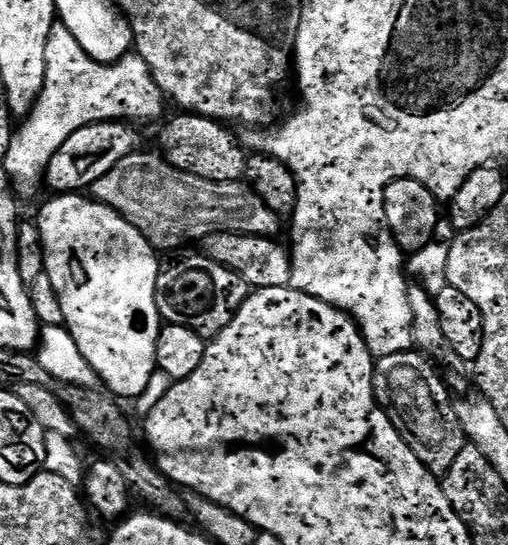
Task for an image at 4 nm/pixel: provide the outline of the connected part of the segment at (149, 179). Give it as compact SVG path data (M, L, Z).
M137 149L131 155L122 157L122 161L118 161L110 173L94 181L90 195L126 217L145 235L157 252L175 252L180 249L175 247L191 239L200 241L205 235L219 231L269 237L281 234L281 216L270 210L247 182L239 179L210 181L206 177L196 177L194 173L170 165L155 150L144 150Z

